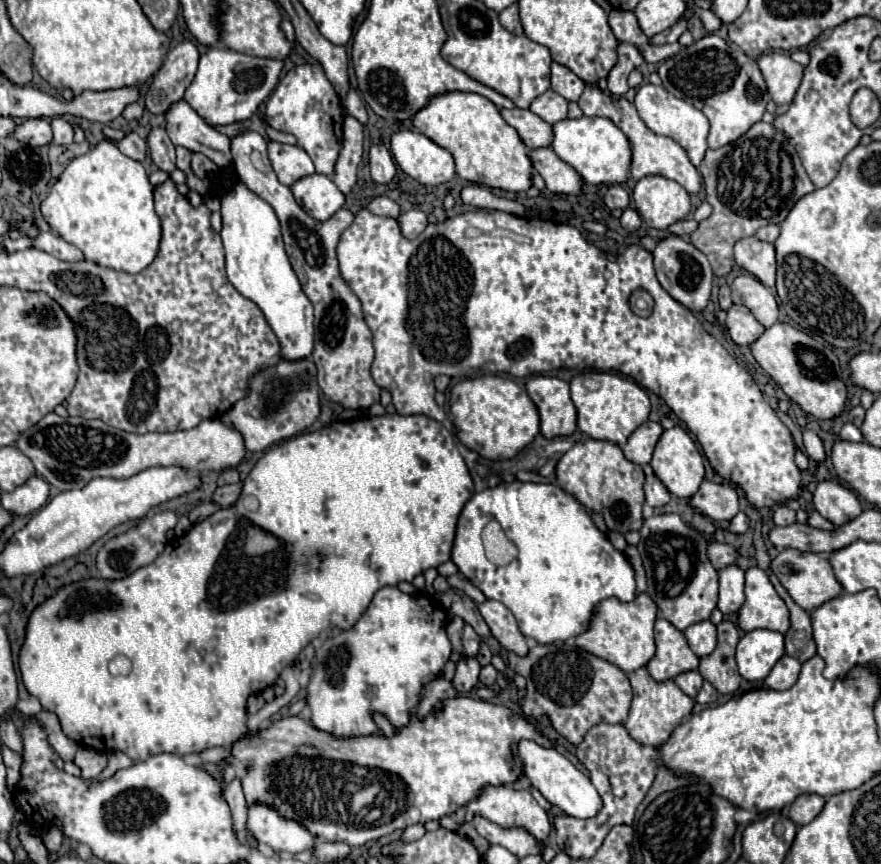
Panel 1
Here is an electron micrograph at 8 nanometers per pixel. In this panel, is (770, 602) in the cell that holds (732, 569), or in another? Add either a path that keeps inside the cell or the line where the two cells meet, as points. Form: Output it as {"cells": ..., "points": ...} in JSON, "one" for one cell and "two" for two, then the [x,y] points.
{"cells":"two","points":[[737,613],[741,609],[741,606],[745,601],[744,572]]}

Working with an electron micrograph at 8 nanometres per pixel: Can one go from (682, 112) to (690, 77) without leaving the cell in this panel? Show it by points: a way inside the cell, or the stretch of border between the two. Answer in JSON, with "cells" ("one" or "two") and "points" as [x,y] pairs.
{"cells":"two","points":[[662,85],[669,94],[672,94],[675,98],[682,98],[685,102],[691,103],[705,114],[710,124],[709,135],[707,136],[708,149]]}

